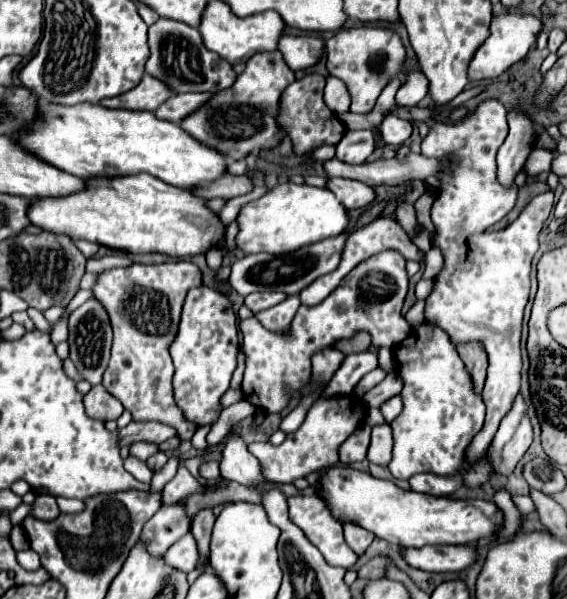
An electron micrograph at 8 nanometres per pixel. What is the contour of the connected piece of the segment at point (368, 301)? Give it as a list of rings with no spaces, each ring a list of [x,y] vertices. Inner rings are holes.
[[[384,250],[360,262],[318,306],[300,304],[292,326],[286,332],[270,332],[256,318],[242,320],[242,346],[246,350],[242,392],[246,400],[256,408],[262,406],[266,412],[280,414],[290,400],[284,386],[288,386],[292,392],[298,392],[300,386],[304,386],[304,382],[310,378],[312,354],[320,352],[322,348],[330,348],[336,340],[350,338],[360,330],[372,334],[374,346],[396,348],[408,336],[408,330],[412,330],[406,318],[400,314],[408,294],[408,282],[404,256],[396,254],[396,250]]]

